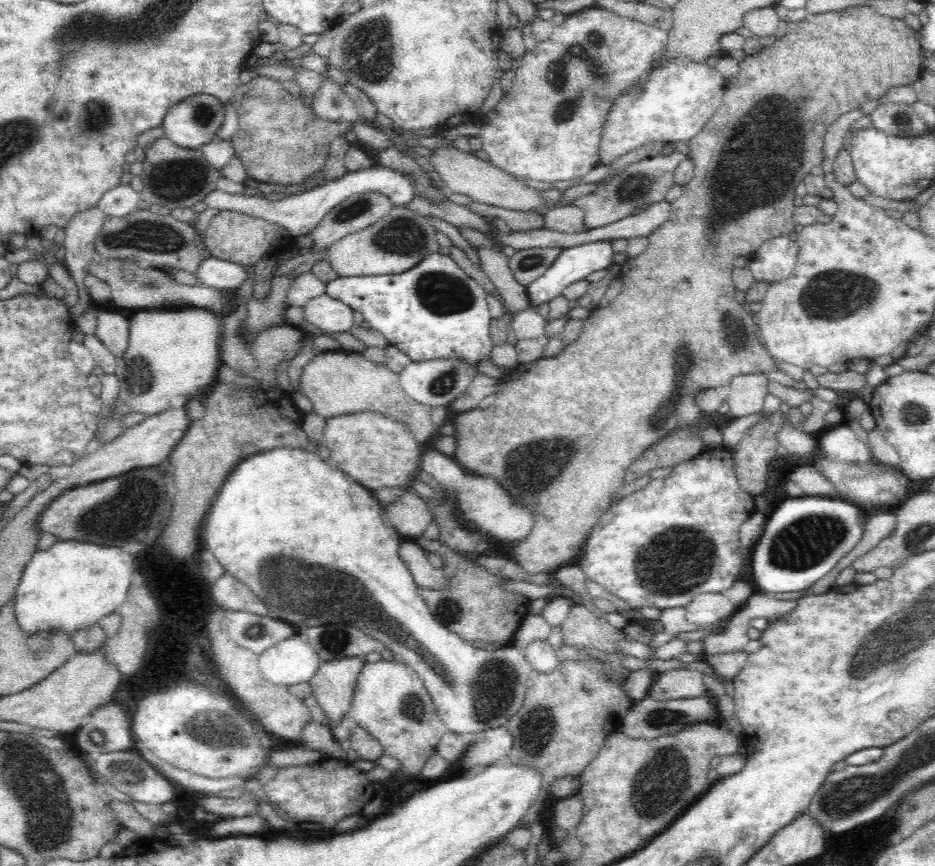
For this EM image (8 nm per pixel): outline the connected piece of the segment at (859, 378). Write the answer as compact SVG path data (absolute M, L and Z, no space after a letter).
M850 369L838 373L827 371L825 374L818 375L817 381L820 387L830 388L838 394L840 392L853 392L854 396L861 398L866 404L869 404L874 390L874 387L866 381L864 373L861 374Z

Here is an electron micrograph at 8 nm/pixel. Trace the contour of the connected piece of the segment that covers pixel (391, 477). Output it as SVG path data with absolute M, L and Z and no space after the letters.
M370 411L325 417L325 421L323 438L327 443L327 448L330 449L333 466L342 473L350 475L370 492L382 488L406 489L416 479L416 474L420 471L421 466L422 446L416 441L414 432L409 430L404 423Z

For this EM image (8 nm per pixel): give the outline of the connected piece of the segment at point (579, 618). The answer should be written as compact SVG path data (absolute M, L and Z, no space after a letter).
M575 603L568 614L568 618L561 624L561 632L563 634L564 644L569 644L578 650L584 652L585 648L596 648L596 650L603 650L606 652L615 652L621 654L615 647L618 641L629 639L624 634L622 629L613 627L604 619L603 616L598 618L594 616L594 611L590 614L590 609L586 608L582 604Z

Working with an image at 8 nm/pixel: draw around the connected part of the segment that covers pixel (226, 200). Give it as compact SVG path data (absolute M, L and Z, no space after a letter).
M372 165L357 171L347 172L338 180L324 182L315 188L290 195L281 200L269 200L266 197L260 197L254 194L228 194L218 188L212 190L204 200L207 208L218 208L223 212L242 213L248 216L262 218L268 222L280 224L286 229L292 237L296 238L301 235L308 235L314 231L318 223L346 198L354 196L354 194L364 194L364 192L379 192L390 198L391 202L398 206L406 206L415 195L414 187L412 187L412 179L402 172L388 167Z

